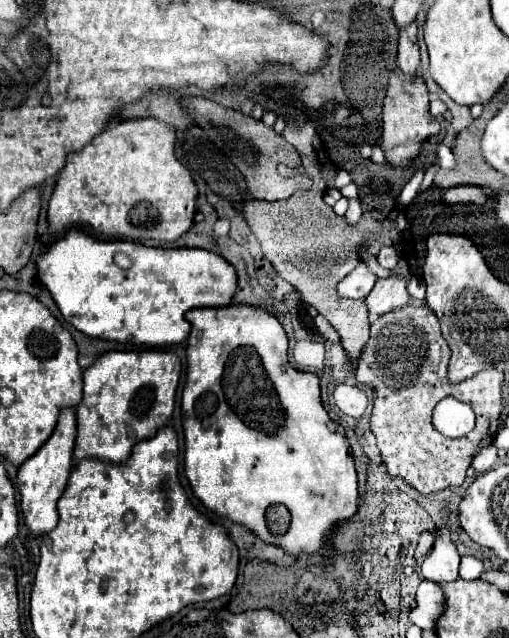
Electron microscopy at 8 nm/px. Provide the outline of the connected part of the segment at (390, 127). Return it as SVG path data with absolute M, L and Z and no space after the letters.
M395 67L391 71L387 95L383 99L383 135L379 141L389 163L407 165L409 159L413 159L419 153L421 141L425 141L427 137L437 135L441 131L441 123L435 117L431 117L431 113L429 113L427 95L429 95L429 91L427 91L421 75L405 77L405 73L399 67Z

